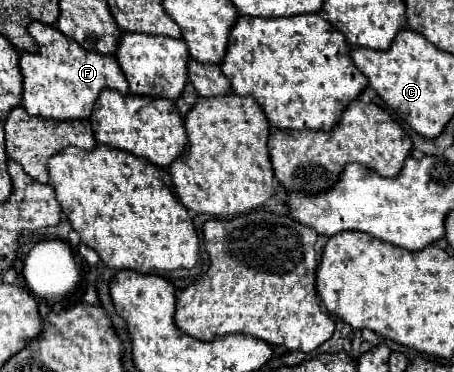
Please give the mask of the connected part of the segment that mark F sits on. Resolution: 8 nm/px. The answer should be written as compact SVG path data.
M31 22L29 34L37 42L37 52L21 52L21 74L23 74L23 98L21 104L31 116L57 118L57 120L75 120L89 118L93 104L103 88L119 90L121 94L129 92L127 80L111 54L99 54L81 48L75 40L65 38L57 28Z

